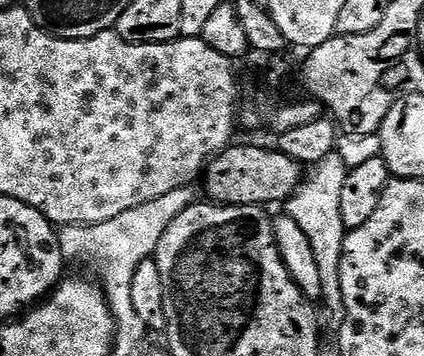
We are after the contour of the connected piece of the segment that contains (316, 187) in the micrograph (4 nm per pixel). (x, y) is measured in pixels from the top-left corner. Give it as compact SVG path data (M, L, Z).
M334 151L327 155L318 165L312 166L304 174L301 185L287 202L287 211L299 228L306 233L315 254L315 264L319 267L319 276L323 282L320 304L325 305L323 325L330 329L333 335L341 332L345 308L343 307L343 291L339 283L339 263L343 259L343 243L347 230L343 227L343 218L339 212L339 202L342 195L343 179L347 179L350 166L340 157L340 152Z

